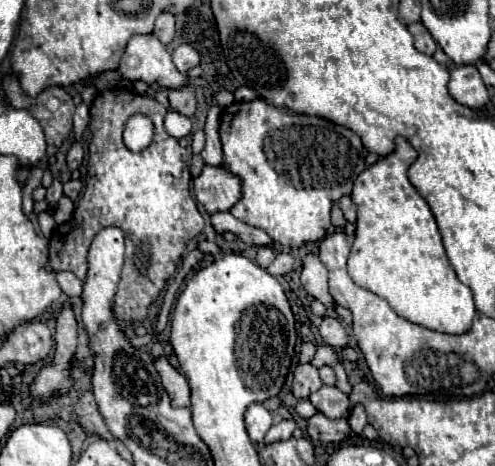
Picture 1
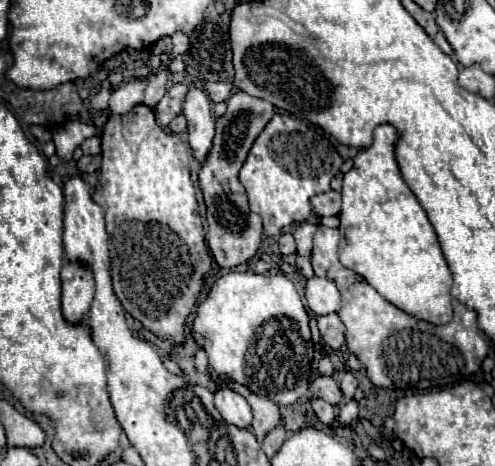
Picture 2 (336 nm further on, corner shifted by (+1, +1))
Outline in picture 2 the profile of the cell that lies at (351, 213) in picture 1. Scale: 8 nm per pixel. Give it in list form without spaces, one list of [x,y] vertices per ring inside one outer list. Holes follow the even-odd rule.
[[[328,191],[322,195],[314,195],[314,199],[310,201],[314,207],[314,215],[316,217],[326,217],[326,215],[338,215],[342,201],[340,201],[340,193],[338,191]]]

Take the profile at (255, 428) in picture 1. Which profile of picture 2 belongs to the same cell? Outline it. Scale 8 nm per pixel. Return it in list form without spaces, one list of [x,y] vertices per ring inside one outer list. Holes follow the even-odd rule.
[[[218,387],[218,391],[214,393],[214,403],[216,409],[220,411],[220,415],[236,425],[236,427],[250,427],[252,425],[252,409],[248,405],[248,401],[238,395],[236,391],[228,389],[228,387]]]

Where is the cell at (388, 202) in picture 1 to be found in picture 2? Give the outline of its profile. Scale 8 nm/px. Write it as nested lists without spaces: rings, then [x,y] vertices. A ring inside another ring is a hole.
[[[380,125],[374,129],[374,143],[368,149],[362,149],[354,157],[354,167],[342,179],[342,211],[340,211],[340,263],[360,277],[364,277],[384,299],[394,303],[398,309],[424,319],[434,325],[450,323],[452,319],[452,303],[450,303],[450,287],[452,273],[442,255],[438,237],[434,227],[430,225],[426,211],[418,203],[416,195],[404,183],[394,147],[398,141],[398,129],[394,125]]]

